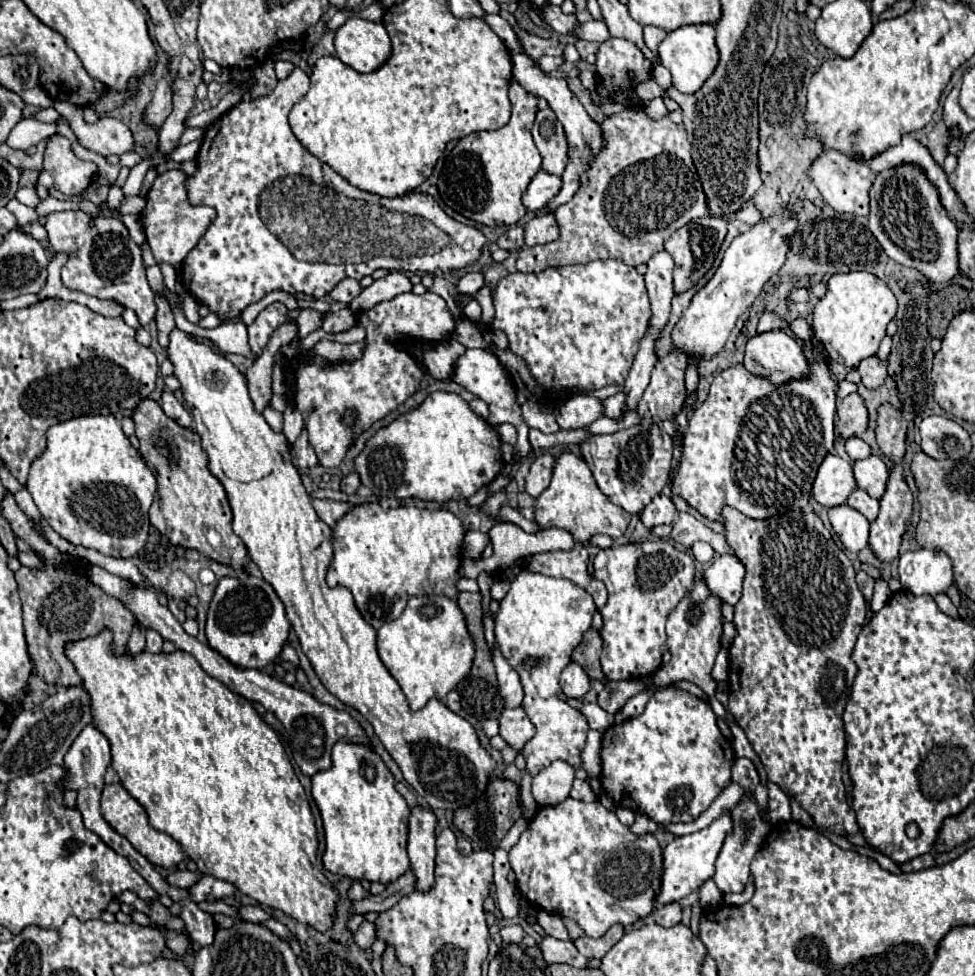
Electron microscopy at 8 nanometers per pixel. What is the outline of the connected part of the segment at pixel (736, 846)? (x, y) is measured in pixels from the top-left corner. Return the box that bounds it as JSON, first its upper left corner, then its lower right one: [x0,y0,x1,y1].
[713,793,767,893]

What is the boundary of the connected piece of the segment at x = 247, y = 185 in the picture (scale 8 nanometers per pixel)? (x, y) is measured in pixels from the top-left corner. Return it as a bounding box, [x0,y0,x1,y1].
[181,67,485,323]

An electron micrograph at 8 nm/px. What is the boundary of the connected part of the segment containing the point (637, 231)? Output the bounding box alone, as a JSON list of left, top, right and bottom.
[517,107,709,273]

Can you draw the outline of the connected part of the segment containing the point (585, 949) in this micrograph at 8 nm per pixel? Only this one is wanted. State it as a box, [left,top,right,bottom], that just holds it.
[573,923,625,959]

